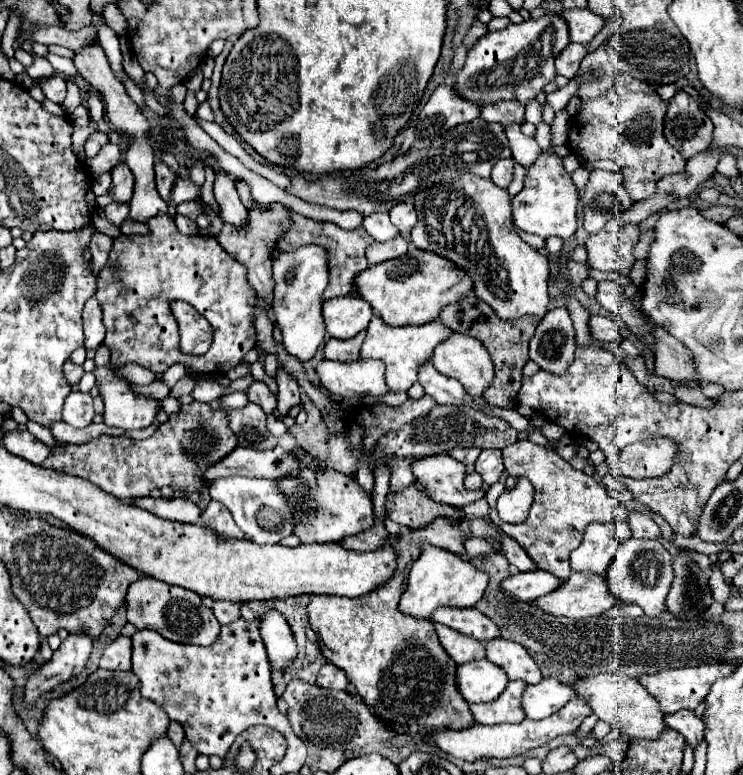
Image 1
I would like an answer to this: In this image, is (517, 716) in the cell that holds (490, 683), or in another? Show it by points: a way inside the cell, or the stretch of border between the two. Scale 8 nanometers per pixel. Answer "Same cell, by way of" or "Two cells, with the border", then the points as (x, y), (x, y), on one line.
Two cells, with the border (469, 705), (493, 702), (504, 692), (509, 681)

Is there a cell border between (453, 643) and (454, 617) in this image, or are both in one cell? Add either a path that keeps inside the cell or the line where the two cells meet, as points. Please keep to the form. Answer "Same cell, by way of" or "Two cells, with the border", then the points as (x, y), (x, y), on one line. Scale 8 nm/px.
Two cells, with the border (435, 623), (443, 624), (444, 626), (449, 626), (450, 628), (453, 628), (454, 630), (461, 632), (463, 635), (471, 636), (473, 639), (485, 643)

